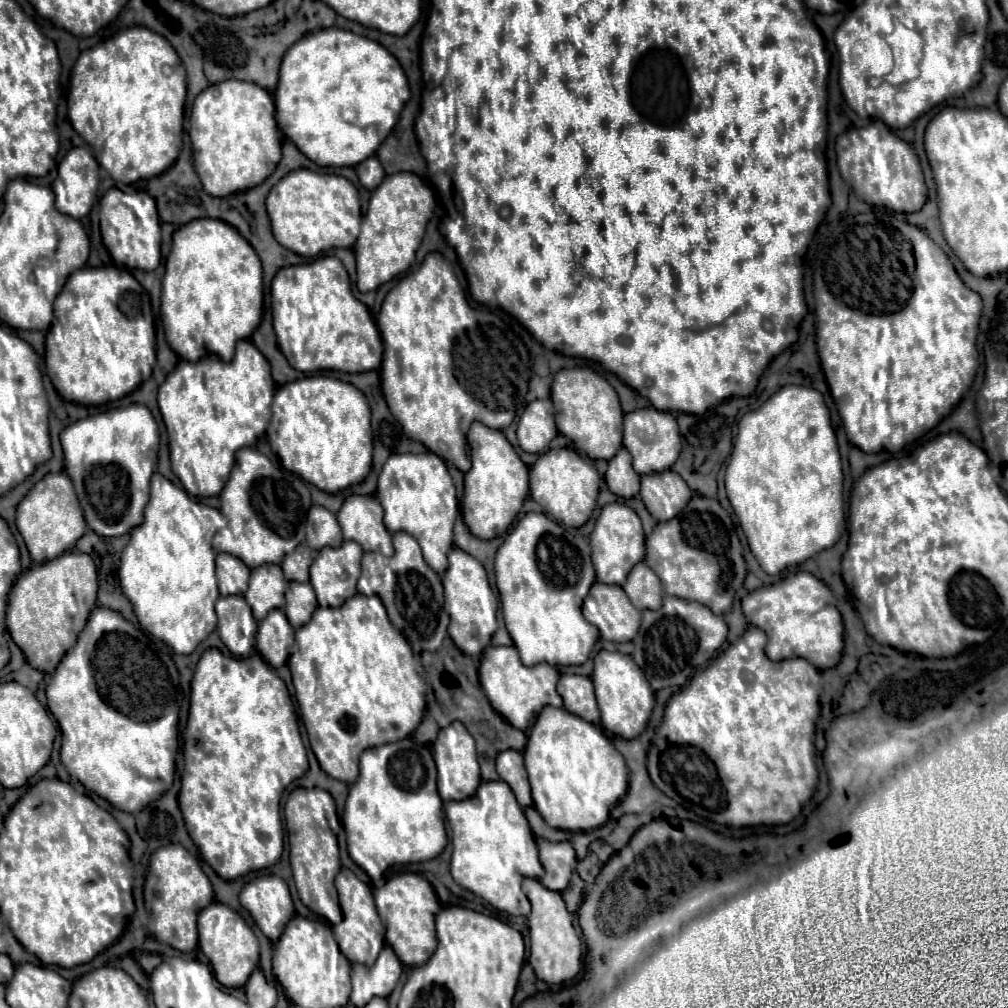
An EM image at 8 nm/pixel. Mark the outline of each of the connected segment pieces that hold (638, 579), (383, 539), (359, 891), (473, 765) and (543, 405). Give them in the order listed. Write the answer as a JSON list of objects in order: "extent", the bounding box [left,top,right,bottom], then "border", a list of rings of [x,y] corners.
[{"extent":[623,562,663,610],"border":[[[639,562],[631,570],[631,574],[629,574],[623,590],[627,592],[629,600],[639,610],[645,610],[645,608],[651,608],[651,610],[661,608],[661,602],[663,602],[661,582],[655,576],[655,572],[651,572],[651,568],[647,568],[645,562]]]},{"extent":[337,496,393,556],"border":[[[349,496],[337,512],[345,540],[355,540],[363,552],[393,556],[391,534],[383,526],[383,508],[375,496]]]},{"extent":[333,868,385,964],"border":[[[345,868],[337,874],[335,888],[339,892],[339,904],[343,913],[341,924],[333,926],[333,934],[339,944],[339,950],[347,956],[351,964],[373,964],[385,942],[383,942],[383,926],[377,914],[371,888],[363,884],[351,870]]]},{"extent":[432,722,481,802],"border":[[[453,722],[451,726],[443,728],[432,747],[433,759],[435,764],[437,764],[439,796],[445,802],[449,802],[449,800],[465,800],[467,796],[473,796],[475,788],[479,788],[479,784],[481,784],[481,776],[479,776],[479,762],[477,762],[477,752],[475,752],[475,740],[465,730],[465,726],[461,722]]]},{"extent":[517,400,557,452],"border":[[[533,400],[527,404],[517,426],[519,446],[525,452],[543,452],[555,436],[557,428],[551,400]]]}]

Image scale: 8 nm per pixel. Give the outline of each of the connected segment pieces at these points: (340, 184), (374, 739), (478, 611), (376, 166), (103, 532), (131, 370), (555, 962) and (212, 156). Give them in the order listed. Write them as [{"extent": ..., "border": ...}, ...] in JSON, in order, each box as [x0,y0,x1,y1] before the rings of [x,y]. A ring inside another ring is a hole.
[{"extent":[267,168,359,256],"border":[[[307,168],[293,170],[271,188],[267,196],[267,212],[275,240],[299,256],[315,256],[331,248],[351,248],[359,236],[359,194],[343,176],[317,174]]]},{"extent":[288,594,427,784],"border":[[[355,594],[351,600],[347,600],[341,608],[317,608],[315,616],[311,618],[311,622],[307,622],[303,628],[299,628],[295,632],[295,642],[299,647],[299,656],[297,658],[289,658],[288,667],[292,674],[292,682],[295,689],[295,698],[299,704],[299,712],[301,712],[301,720],[307,728],[309,734],[309,742],[311,748],[321,764],[321,768],[331,776],[337,778],[341,782],[353,784],[359,776],[359,754],[371,746],[379,746],[379,744],[387,744],[387,742],[395,742],[395,740],[403,740],[407,738],[417,724],[423,718],[423,710],[425,710],[425,694],[427,691],[424,679],[423,668],[418,655],[411,652],[411,646],[407,644],[407,640],[399,634],[399,630],[395,630],[387,618],[387,612],[383,608],[383,602],[377,596],[365,596],[365,594]]]},{"extent":[443,548,499,656],"border":[[[451,548],[449,568],[443,576],[443,588],[445,588],[445,608],[451,618],[451,622],[449,622],[451,640],[467,656],[481,654],[491,644],[491,636],[497,630],[495,614],[497,614],[497,606],[499,606],[497,596],[493,594],[493,590],[489,586],[485,568],[471,554],[467,554],[459,548]]]},{"extent":[357,156,385,190],"border":[[[371,156],[357,166],[357,176],[359,176],[359,182],[367,190],[375,190],[381,184],[385,172],[383,172],[383,166],[379,164],[379,160],[375,156]]]},{"extent":[61,404,159,538],"border":[[[131,404],[77,420],[61,432],[61,446],[65,474],[73,480],[85,520],[95,534],[105,538],[123,536],[143,524],[149,480],[159,452],[159,428],[147,406]]]},{"extent":[45,266,155,404],"border":[[[115,266],[77,270],[55,300],[57,324],[47,332],[45,366],[57,392],[67,402],[105,404],[133,392],[151,376],[155,330],[151,318],[129,320],[119,310],[123,274]]]},{"extent":[523,878,581,984],"border":[[[525,878],[523,890],[531,902],[529,914],[529,938],[531,938],[531,954],[529,964],[535,970],[537,978],[547,984],[561,984],[571,980],[581,970],[581,940],[573,928],[571,914],[565,908],[565,902],[559,892],[551,892],[543,888],[539,880]]]},{"extent":[189,80,281,196],"border":[[[225,80],[211,84],[203,90],[193,104],[189,136],[193,142],[193,162],[201,178],[201,184],[211,196],[229,196],[239,190],[249,190],[259,186],[267,176],[271,176],[281,160],[281,134],[275,122],[275,104],[267,90],[257,84],[241,80]]]}]

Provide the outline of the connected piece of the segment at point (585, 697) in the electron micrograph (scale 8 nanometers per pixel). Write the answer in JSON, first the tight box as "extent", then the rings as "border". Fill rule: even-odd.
{"extent":[557,674,599,722],"border":[[[563,674],[557,684],[557,692],[563,698],[563,708],[587,722],[599,722],[599,708],[593,692],[593,684],[587,676]]]}

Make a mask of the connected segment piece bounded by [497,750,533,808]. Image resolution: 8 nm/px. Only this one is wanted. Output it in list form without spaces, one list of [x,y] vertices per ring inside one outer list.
[[[517,750],[501,752],[497,756],[497,774],[501,776],[501,780],[505,780],[511,786],[517,802],[523,808],[533,804],[529,782],[527,782],[527,770],[525,770],[525,764],[523,764],[521,752],[517,752]]]

